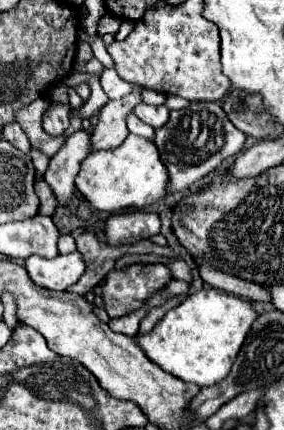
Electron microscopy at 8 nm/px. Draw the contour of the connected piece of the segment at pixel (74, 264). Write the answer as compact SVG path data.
M77 251L69 255L57 255L55 259L33 255L25 259L25 269L35 285L49 291L65 291L81 277L81 273L85 271L85 261Z

